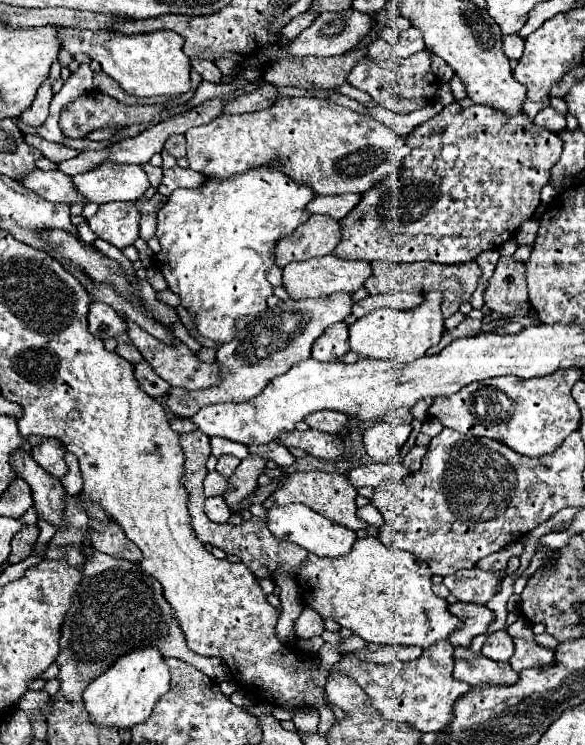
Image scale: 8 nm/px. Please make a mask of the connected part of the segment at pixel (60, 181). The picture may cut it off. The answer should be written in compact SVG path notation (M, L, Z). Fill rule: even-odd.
M34 170L30 176L20 178L20 184L26 186L28 190L34 190L36 194L44 196L48 202L58 202L58 204L86 204L86 196L78 192L74 186L72 178L68 174L62 174L60 170Z

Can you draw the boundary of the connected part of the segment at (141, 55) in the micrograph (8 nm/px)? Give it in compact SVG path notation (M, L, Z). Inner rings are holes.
M60 28L58 38L70 54L84 52L102 64L102 70L114 78L124 92L132 96L182 96L192 88L190 58L182 52L184 40L172 30L154 34L122 36L112 30L80 30Z

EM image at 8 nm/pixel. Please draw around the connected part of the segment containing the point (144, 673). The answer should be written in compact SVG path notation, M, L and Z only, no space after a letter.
M142 646L126 652L104 674L92 680L84 692L84 704L92 722L102 726L132 728L150 716L152 708L166 694L166 690L170 690L170 668L166 658L156 646Z

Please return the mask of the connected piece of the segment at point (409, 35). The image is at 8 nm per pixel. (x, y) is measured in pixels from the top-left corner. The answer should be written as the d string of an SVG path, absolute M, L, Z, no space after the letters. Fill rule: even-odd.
M410 26L408 30L400 32L400 42L392 46L394 54L400 58L408 58L414 52L420 52L424 48L424 40L422 40L422 32L414 26Z

